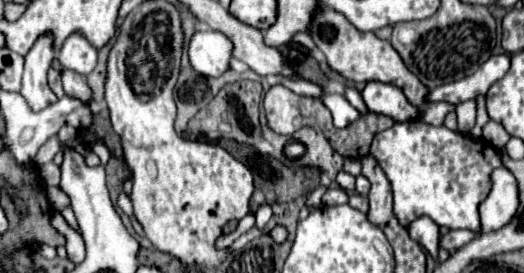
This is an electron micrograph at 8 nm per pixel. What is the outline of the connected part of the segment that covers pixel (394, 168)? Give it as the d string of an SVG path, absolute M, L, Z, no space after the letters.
M408 120L408 122L396 122L392 128L380 132L372 142L370 154L378 158L380 168L384 170L384 174L388 176L392 184L394 214L404 228L408 228L420 216L430 216L438 226L446 226L450 230L464 228L464 230L480 234L478 206L484 202L484 196L488 196L488 188L492 186L490 182L492 170L504 166L500 152L488 140L454 132L446 128L444 124L430 126L430 124L424 124L422 120Z

